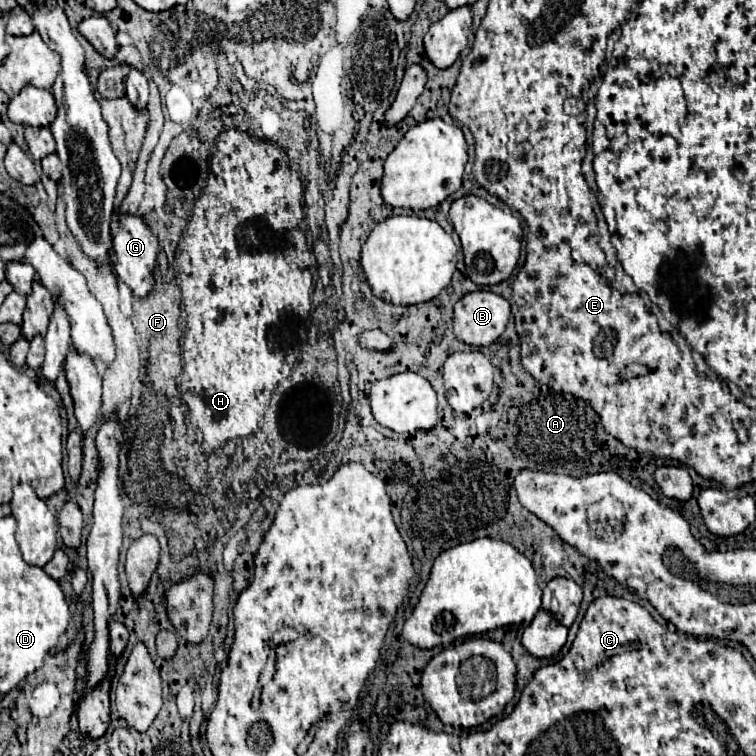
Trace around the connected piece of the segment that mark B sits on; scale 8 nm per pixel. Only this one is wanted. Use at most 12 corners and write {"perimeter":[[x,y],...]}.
{"perimeter":[[473,291],[455,303],[455,335],[485,347],[511,317],[509,301]]}

